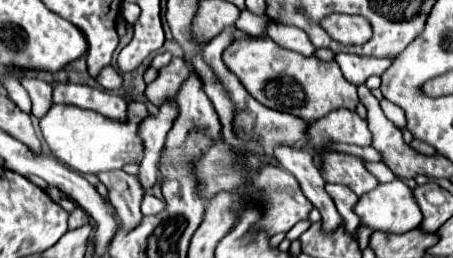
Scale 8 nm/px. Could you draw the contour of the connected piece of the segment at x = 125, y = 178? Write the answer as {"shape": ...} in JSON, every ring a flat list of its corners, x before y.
{"shape":[[108,171,108,173,98,173,98,179,106,185,110,203,114,205,122,227,126,231,136,229,142,221,142,211,140,203,144,197,144,189,140,181,134,175,126,175,124,171]]}

